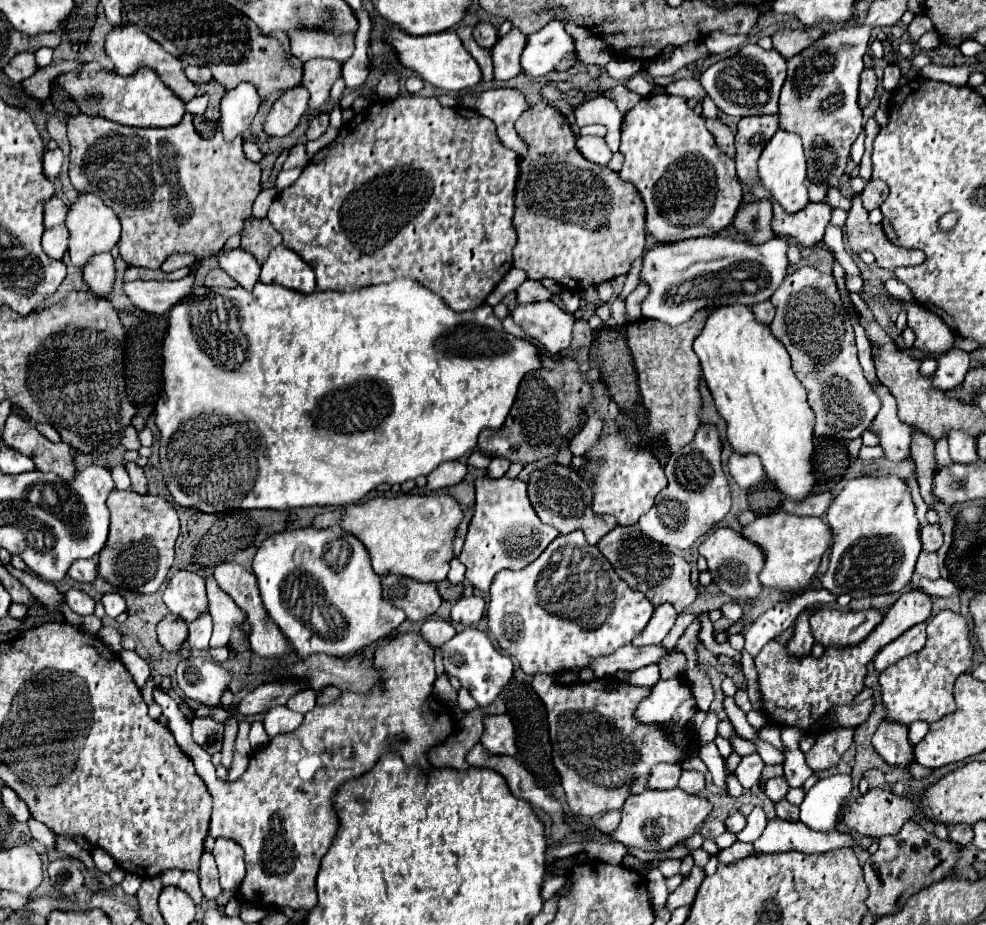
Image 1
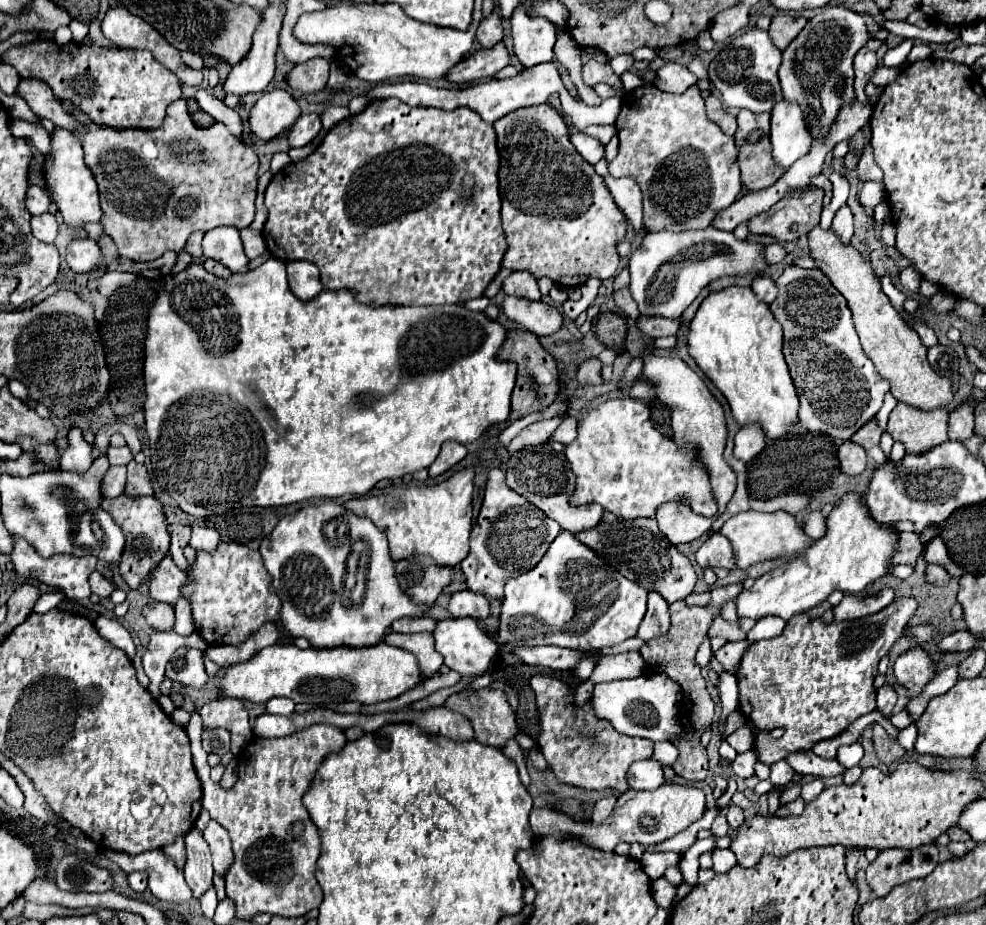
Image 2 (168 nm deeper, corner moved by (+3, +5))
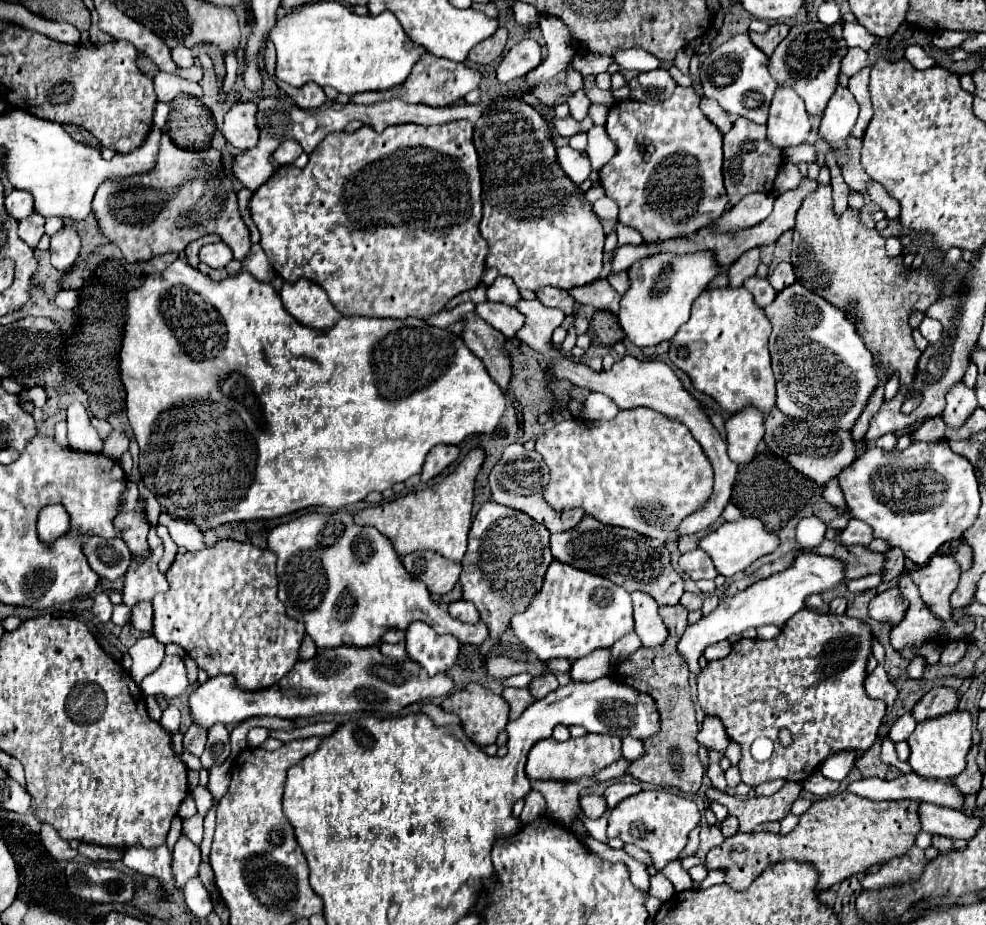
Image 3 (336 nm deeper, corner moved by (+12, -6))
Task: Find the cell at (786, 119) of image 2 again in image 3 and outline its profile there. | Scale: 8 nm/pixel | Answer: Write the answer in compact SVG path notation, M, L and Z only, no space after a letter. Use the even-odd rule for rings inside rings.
M792 88L776 90L766 126L770 144L780 150L806 142L810 134L810 120L802 98Z

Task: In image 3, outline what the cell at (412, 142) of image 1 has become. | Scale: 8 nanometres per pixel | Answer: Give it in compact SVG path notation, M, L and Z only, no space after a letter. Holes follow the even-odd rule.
M450 122L444 126L420 126L420 124L398 124L386 126L382 132L376 132L372 126L362 126L356 132L332 132L328 134L318 148L310 154L306 168L298 170L294 166L280 166L252 196L250 212L256 228L260 230L260 246L268 256L274 272L280 274L286 282L298 278L308 278L326 290L330 302L340 310L342 316L366 316L366 318L428 318L440 312L450 298L460 292L472 290L482 282L484 262L488 256L488 244L480 236L482 220L482 178L478 152L472 142L474 126L470 122Z

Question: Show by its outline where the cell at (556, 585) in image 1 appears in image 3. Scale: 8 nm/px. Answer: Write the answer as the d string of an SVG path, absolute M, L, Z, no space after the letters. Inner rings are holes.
M554 558L546 570L542 588L532 596L528 608L512 616L510 630L540 660L578 660L590 656L594 650L612 648L620 638L634 632L632 600L622 586L616 586L608 578L598 578Z

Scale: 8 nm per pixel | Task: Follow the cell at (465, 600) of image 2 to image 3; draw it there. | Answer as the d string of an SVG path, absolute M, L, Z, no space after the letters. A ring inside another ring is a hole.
M458 600L458 602L452 602L448 606L448 612L452 618L458 618L462 622L468 622L468 624L478 624L480 622L480 614L478 610L474 608L472 602L466 602L466 600Z

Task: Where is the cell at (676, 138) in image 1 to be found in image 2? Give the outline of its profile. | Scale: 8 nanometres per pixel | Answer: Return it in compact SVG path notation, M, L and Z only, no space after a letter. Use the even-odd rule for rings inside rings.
M647 83L647 85L641 85L633 91L627 91L623 95L623 105L621 105L621 113L619 113L619 119L617 119L617 137L619 137L619 153L617 157L609 163L609 173L613 177L633 177L637 181L637 185L641 187L641 193L643 193L643 223L645 223L645 229L647 231L689 231L689 229L705 229L711 225L713 217L721 211L721 209L727 209L735 199L737 195L741 193L741 179L739 179L739 167L735 163L737 159L737 149L735 149L735 143L733 143L733 137L725 135L721 131L721 127L717 127L717 123L709 121L707 115L705 115L705 103L703 103L703 97L699 93L699 87L693 85L689 87L685 93L681 95L673 95L673 93L663 93L659 91L655 85Z

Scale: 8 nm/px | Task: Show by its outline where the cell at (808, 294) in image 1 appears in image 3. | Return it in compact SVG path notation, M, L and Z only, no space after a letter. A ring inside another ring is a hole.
M800 282L784 288L776 294L776 300L764 308L770 324L770 356L772 356L772 370L776 376L776 390L778 400L776 406L788 418L804 420L818 430L834 432L834 430L852 430L858 416L864 412L870 396L880 384L878 372L872 362L872 354L860 342L854 326L836 310L830 302L820 298L818 294L804 288Z

